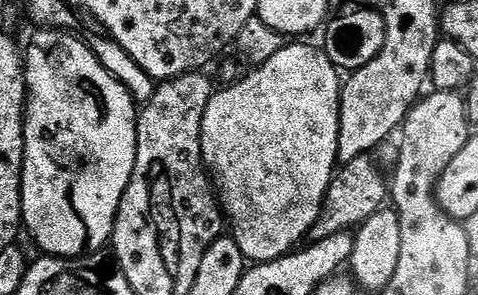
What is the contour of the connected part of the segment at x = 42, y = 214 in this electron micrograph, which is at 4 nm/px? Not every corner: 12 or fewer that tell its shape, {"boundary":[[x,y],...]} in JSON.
{"boundary":[[66,29],[24,51],[22,223],[111,242],[136,104]]}

